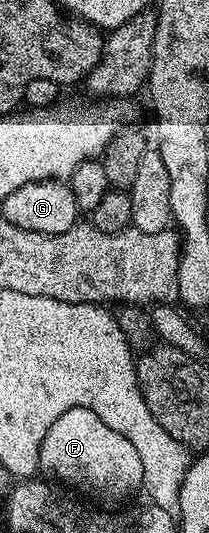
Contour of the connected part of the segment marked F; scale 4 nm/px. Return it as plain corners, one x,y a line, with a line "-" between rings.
82,406
63,412
51,424
47,436
43,436
39,466
59,481
105,502
121,502
143,486
143,464
139,452
135,452
135,444
115,432
115,428
103,424
93,410

